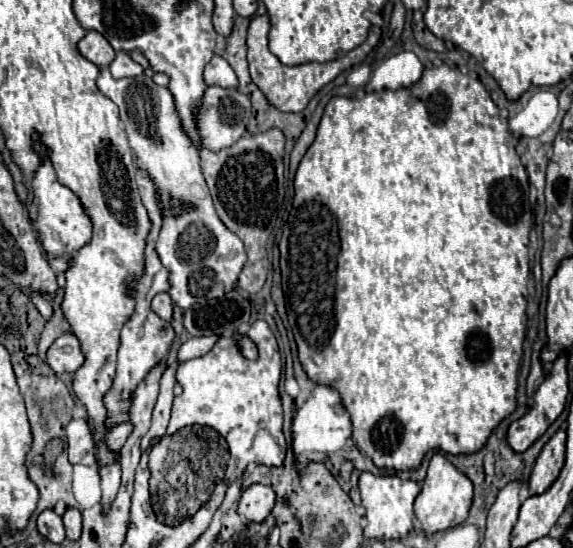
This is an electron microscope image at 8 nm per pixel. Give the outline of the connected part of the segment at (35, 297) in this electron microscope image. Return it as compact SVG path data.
M24 291L24 293L29 298L32 298L31 301L36 306L36 308L38 309L40 314L43 316L43 318L45 318L45 320L47 321L53 312L53 309L51 308L49 301L43 299L39 294L34 292Z

